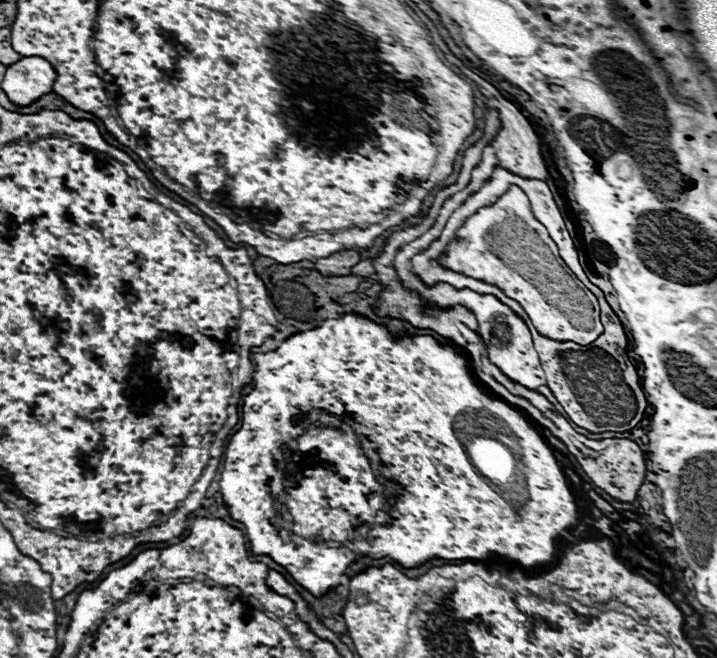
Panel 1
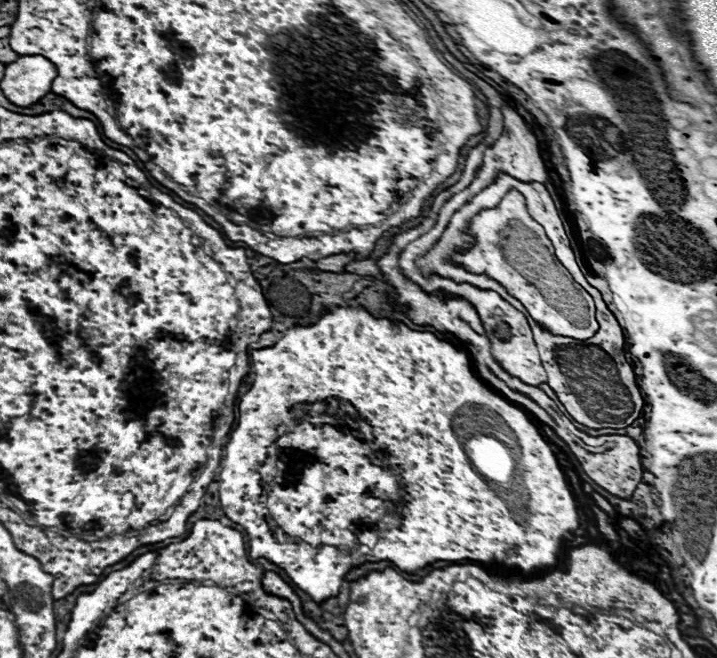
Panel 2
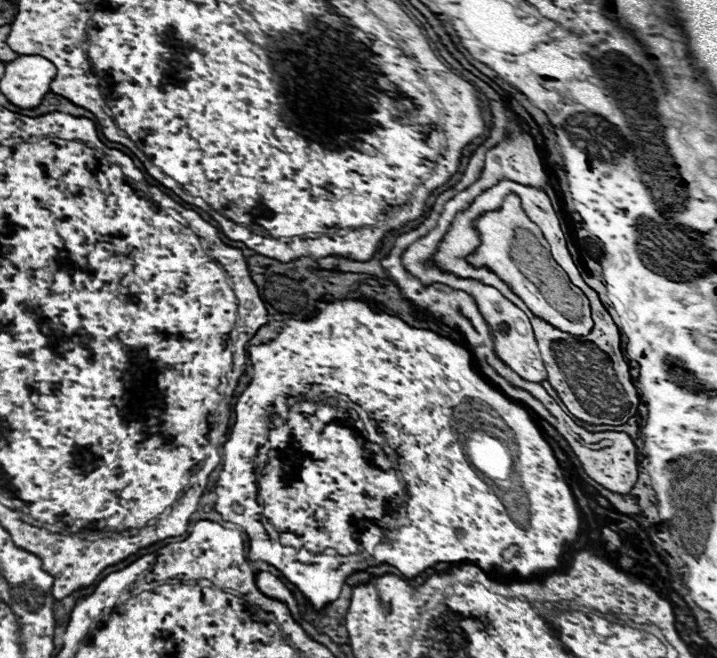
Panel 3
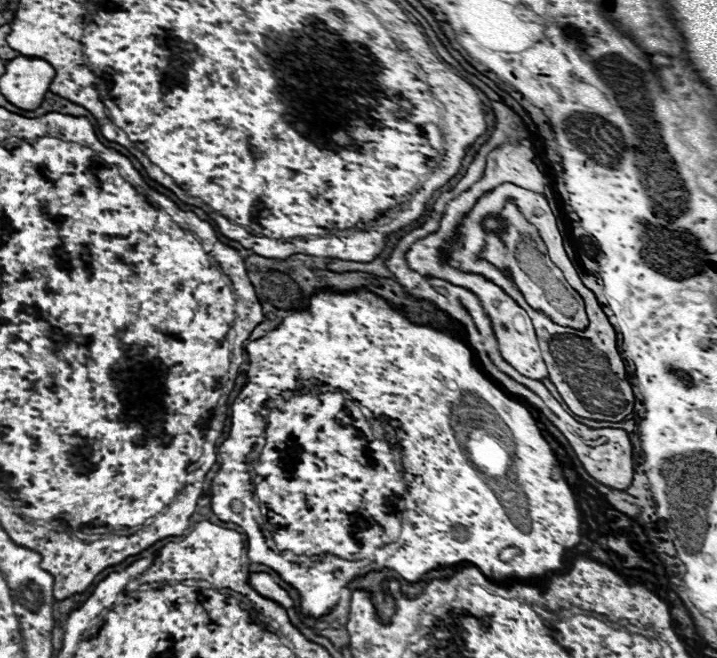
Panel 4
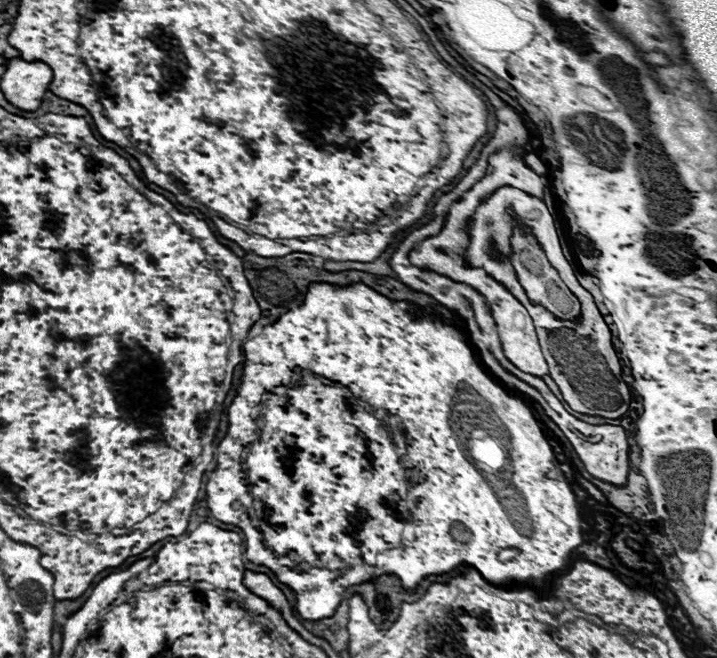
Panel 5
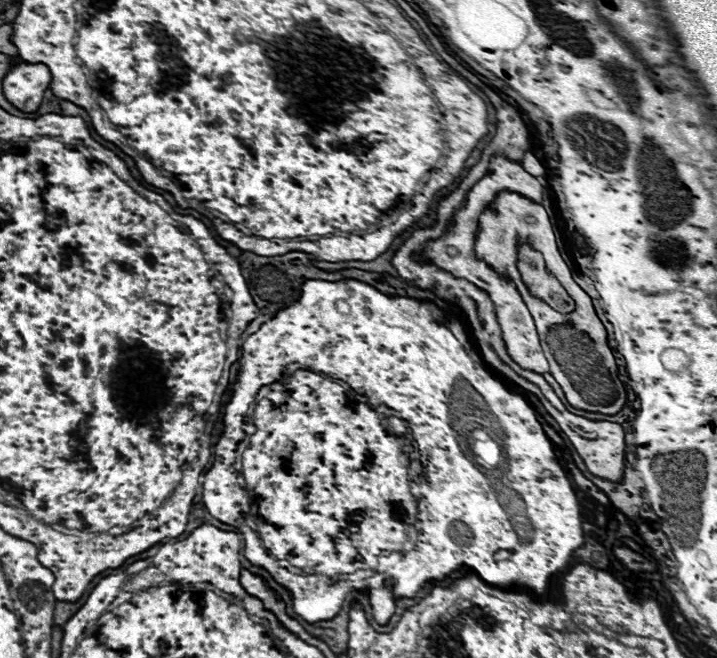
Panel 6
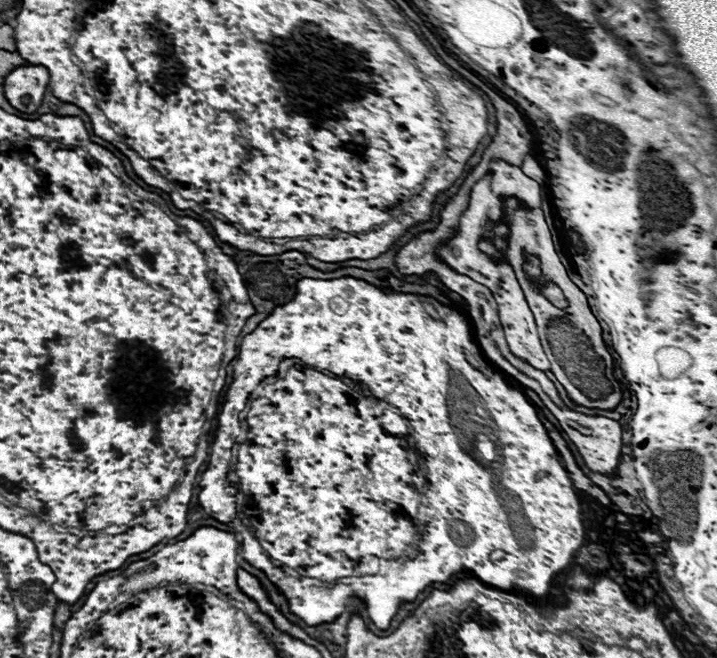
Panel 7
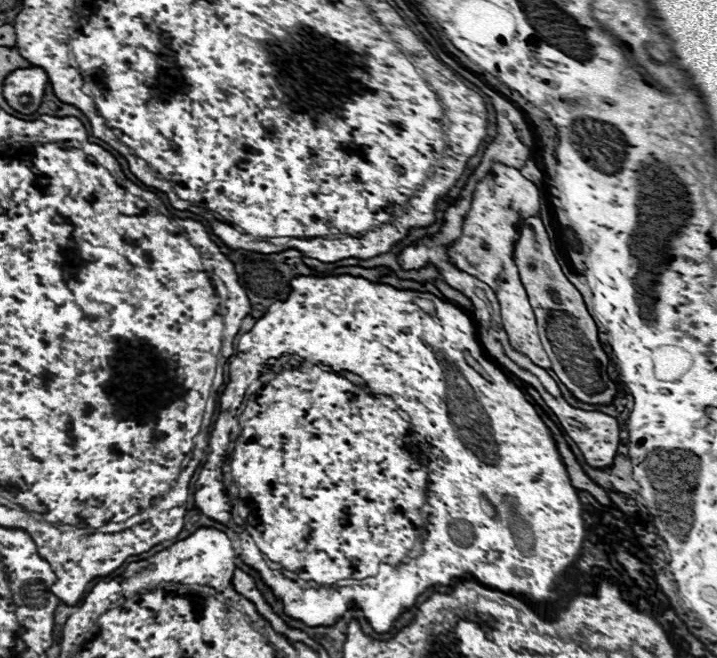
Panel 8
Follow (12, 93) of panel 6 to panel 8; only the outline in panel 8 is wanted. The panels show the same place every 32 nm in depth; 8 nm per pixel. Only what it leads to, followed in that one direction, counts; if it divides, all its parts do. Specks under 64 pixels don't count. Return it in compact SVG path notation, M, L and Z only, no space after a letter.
M18 68L4 78L4 98L20 114L34 114L42 102L48 76L42 68Z

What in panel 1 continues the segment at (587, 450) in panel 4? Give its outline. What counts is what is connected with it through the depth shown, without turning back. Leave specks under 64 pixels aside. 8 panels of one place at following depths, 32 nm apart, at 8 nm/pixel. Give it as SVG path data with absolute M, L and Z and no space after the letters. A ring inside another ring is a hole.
M556 424L550 428L554 432L556 438L560 438L568 450L576 456L576 460L580 462L580 466L584 468L584 472L588 474L588 478L592 478L592 482L602 488L604 492L608 492L612 498L620 500L620 502L634 502L636 498L636 492L640 488L640 484L644 482L644 476L646 476L646 464L644 464L644 454L640 450L640 446L628 438L602 438L602 440L590 440L582 434L566 434L564 430L560 430ZM572 438L580 440L584 446L588 448L594 448L594 450L604 450L604 454L598 454L596 458L588 458L584 456L574 444L572 444Z

